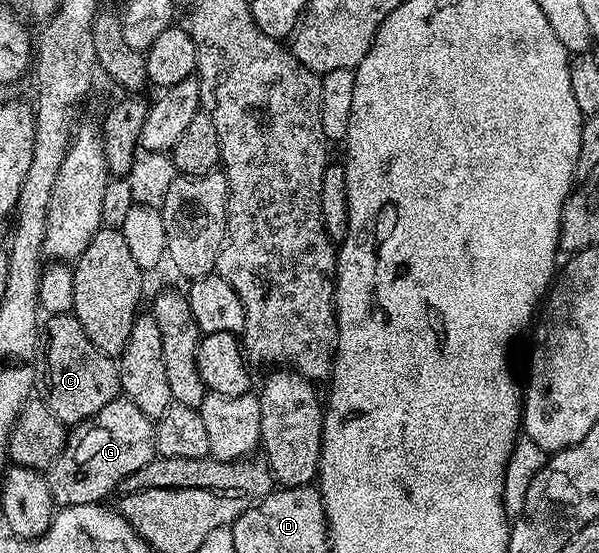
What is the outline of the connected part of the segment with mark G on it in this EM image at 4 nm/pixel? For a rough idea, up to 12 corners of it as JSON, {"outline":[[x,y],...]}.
{"outline":[[124,396],[75,428],[47,471],[58,507],[104,503],[155,457]]}

